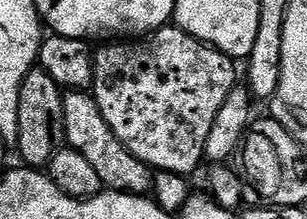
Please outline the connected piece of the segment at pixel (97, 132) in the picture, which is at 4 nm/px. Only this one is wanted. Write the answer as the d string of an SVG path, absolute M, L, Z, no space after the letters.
M67 91L63 96L63 138L66 146L72 147L81 157L93 165L97 177L101 177L104 188L109 191L124 191L130 195L147 195L152 190L152 168L146 167L105 125L101 109L97 109L94 94L87 91Z

